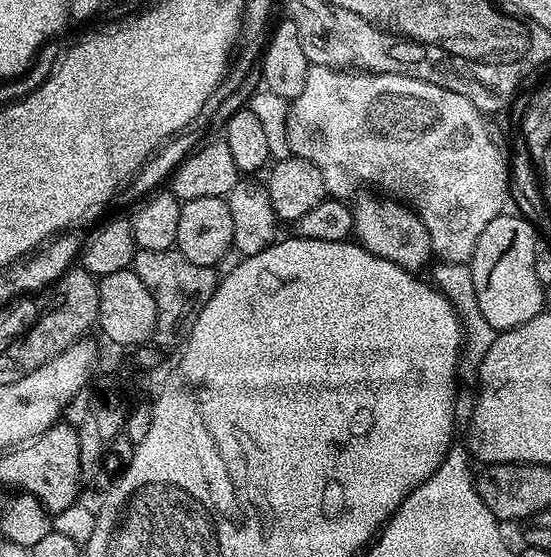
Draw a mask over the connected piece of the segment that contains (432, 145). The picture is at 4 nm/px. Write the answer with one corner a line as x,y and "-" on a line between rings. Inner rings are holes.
311,65
307,70
305,87
301,91
301,95
297,95
290,102
287,114
287,134
292,154
301,159
309,159
309,163
313,163
319,168
321,175
325,175
325,187
332,198
346,198
348,196
346,193
351,189
351,177
356,177
359,181
369,181
373,185
380,185
384,189
384,191
382,190
384,194
410,205
425,223
431,240
431,252
436,258
439,257
440,262
470,262
471,257
475,254
477,239
481,239
481,231
485,231
485,227
489,227
489,223
493,223
493,219
504,212
503,200
506,202
509,197
509,165
505,160
504,150
502,153
495,146
496,138
493,136
484,114
476,110
463,95
457,95
453,91
449,91
445,87
437,87
433,83
425,83
421,79
413,79
396,73
340,71
324,65

